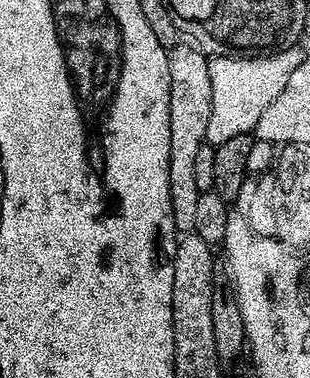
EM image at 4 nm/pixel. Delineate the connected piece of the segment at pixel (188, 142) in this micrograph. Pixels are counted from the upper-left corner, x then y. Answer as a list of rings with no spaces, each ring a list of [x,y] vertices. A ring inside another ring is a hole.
[[[179,45],[168,51],[170,57],[170,156],[168,157],[168,185],[172,201],[172,221],[180,233],[193,232],[196,225],[195,214],[198,210],[202,192],[198,191],[195,180],[196,153],[206,143],[208,117],[212,117],[212,77],[210,59],[193,45]]]

